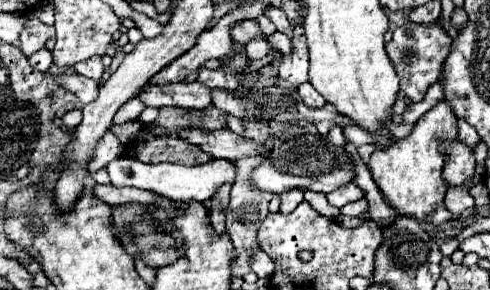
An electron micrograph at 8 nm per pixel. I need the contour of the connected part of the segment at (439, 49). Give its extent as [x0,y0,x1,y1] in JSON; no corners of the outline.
[387,23,453,101]

